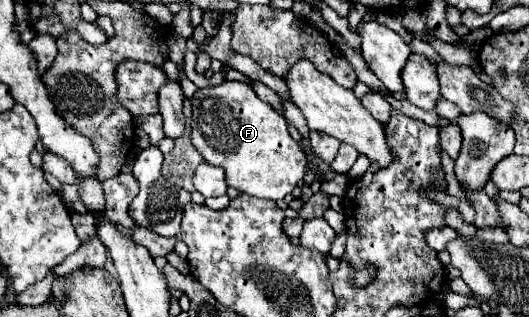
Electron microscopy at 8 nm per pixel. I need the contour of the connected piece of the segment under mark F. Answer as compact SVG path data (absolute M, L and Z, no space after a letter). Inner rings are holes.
M223 82L219 86L199 88L193 98L193 116L191 116L191 142L207 164L221 166L225 170L227 186L249 194L255 198L281 200L293 192L295 184L303 178L307 168L307 156L301 146L289 136L287 120L275 112L267 102L263 102L255 90L243 82Z

